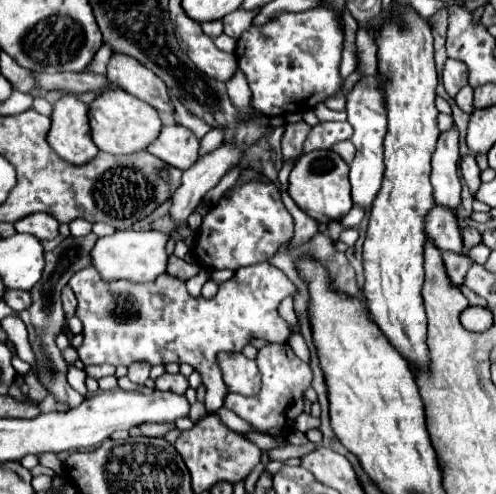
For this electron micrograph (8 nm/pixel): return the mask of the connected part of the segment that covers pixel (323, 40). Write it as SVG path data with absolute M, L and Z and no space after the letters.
M315 8L301 14L287 12L269 20L269 24L249 26L237 40L235 56L253 92L253 106L265 116L281 116L285 112L309 110L325 102L329 96L335 96L343 86L343 78L339 74L343 38L343 16L333 8Z

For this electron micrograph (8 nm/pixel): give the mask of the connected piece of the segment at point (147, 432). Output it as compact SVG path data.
M139 424L137 428L131 428L131 436L165 436L169 430L173 430L173 424Z

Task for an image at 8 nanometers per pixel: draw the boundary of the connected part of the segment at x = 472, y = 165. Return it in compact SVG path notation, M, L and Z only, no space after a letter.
M463 156L461 158L461 174L463 174L463 178L465 178L465 182L467 182L467 186L469 186L469 190L471 192L477 192L477 188L479 188L479 166L477 166L477 162L475 162L475 156Z

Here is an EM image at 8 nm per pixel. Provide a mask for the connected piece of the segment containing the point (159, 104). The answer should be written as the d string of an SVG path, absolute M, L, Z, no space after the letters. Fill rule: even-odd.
M113 54L107 66L107 78L109 82L115 82L125 92L141 98L149 106L153 106L157 112L171 112L173 114L173 102L167 94L165 82L153 72L149 72L141 62L125 56L125 54Z

